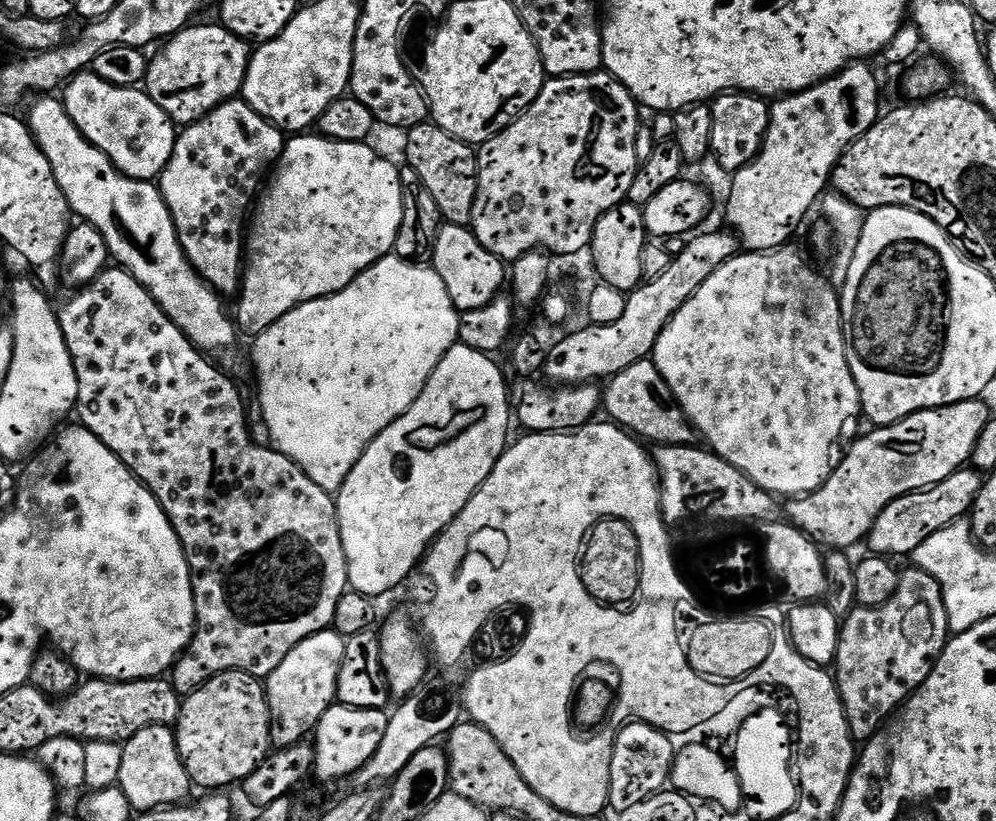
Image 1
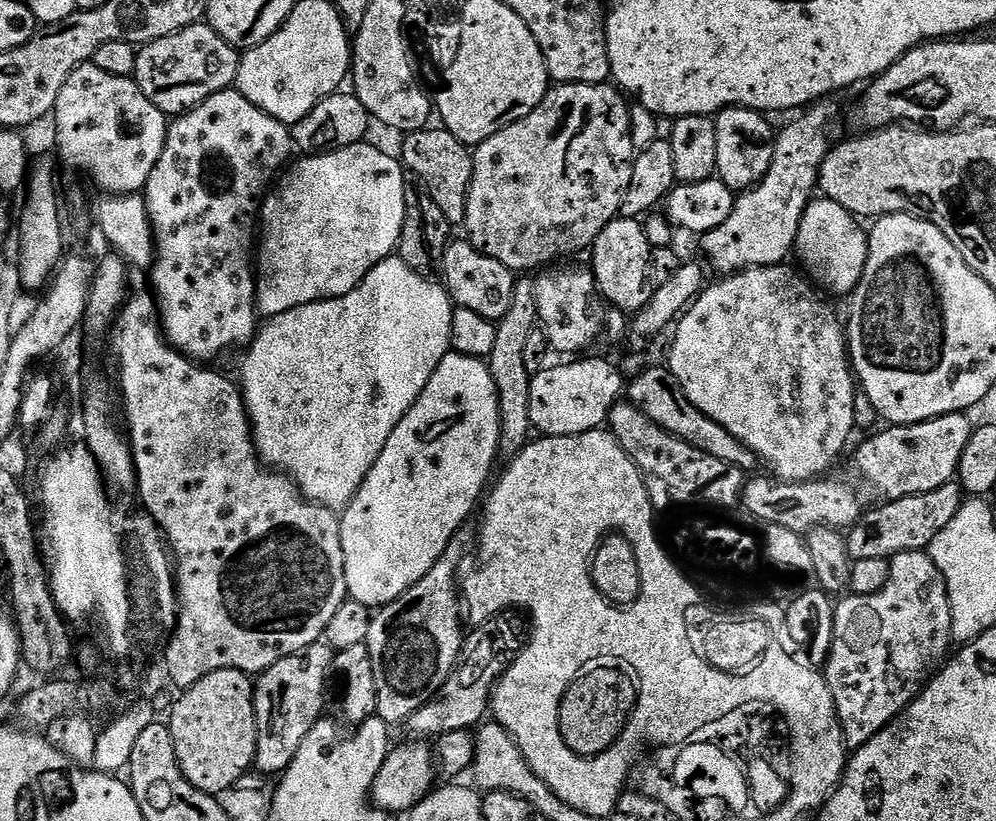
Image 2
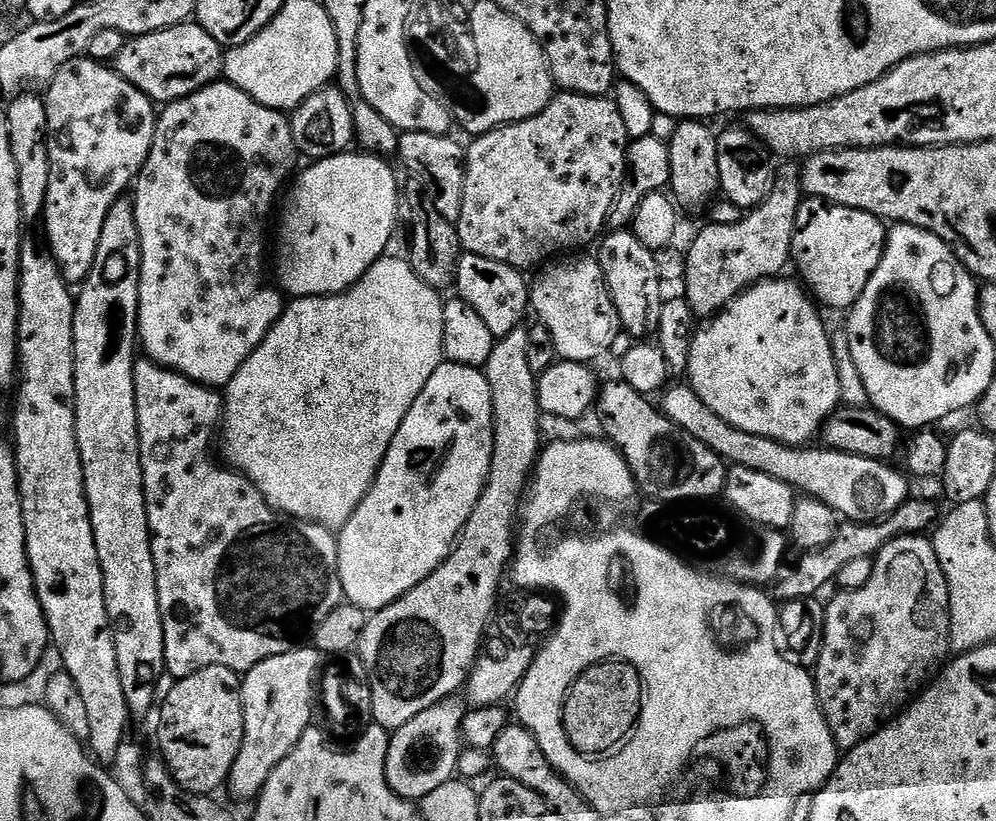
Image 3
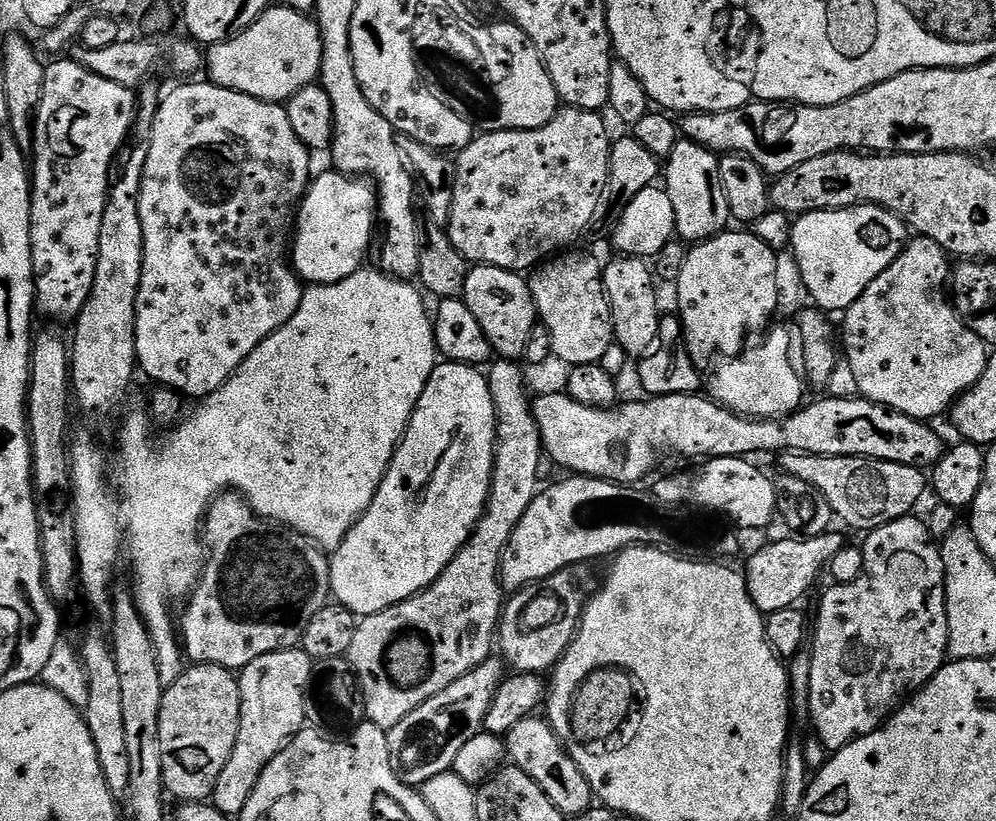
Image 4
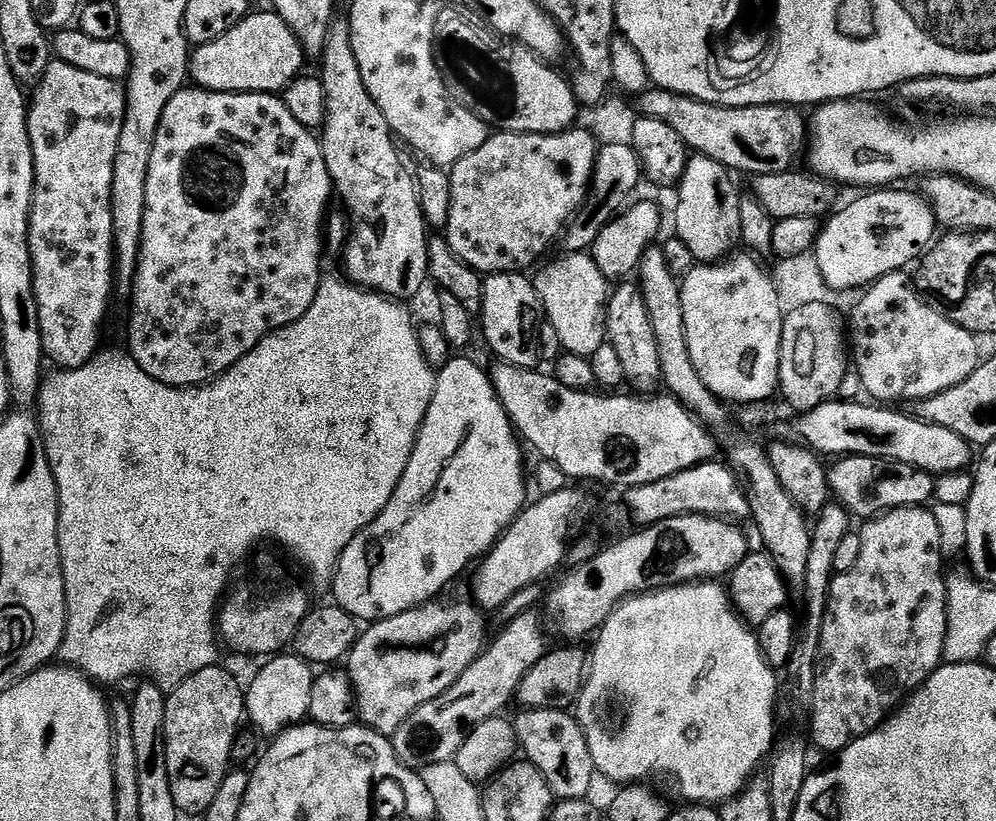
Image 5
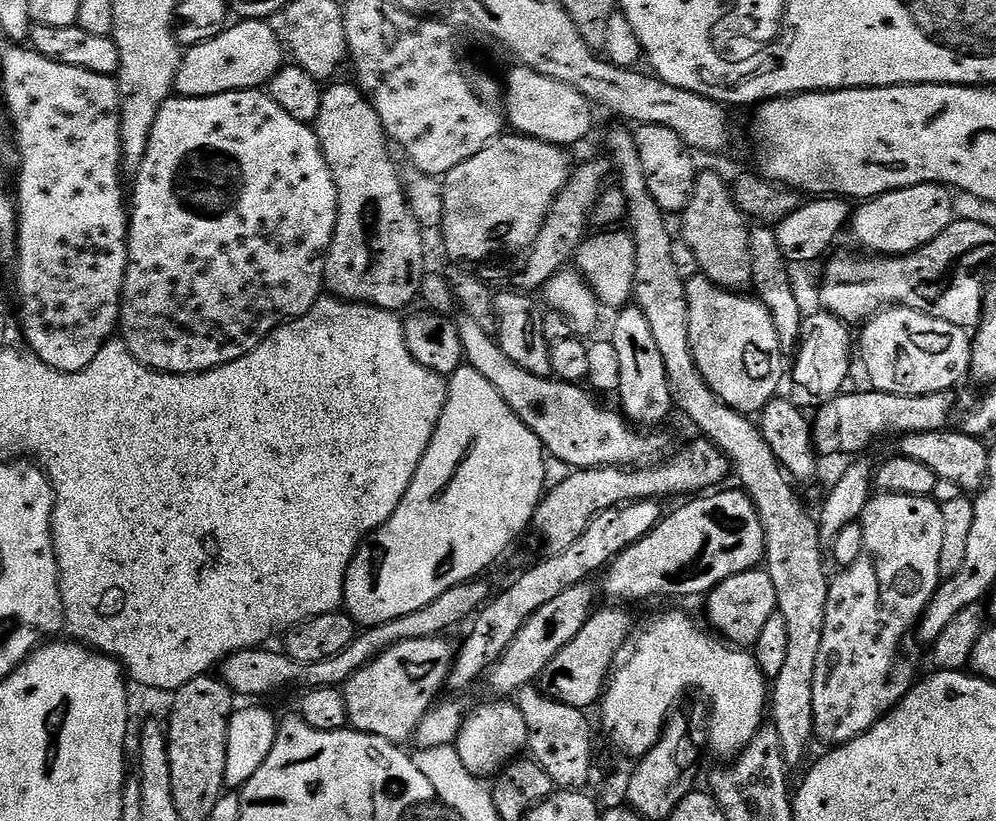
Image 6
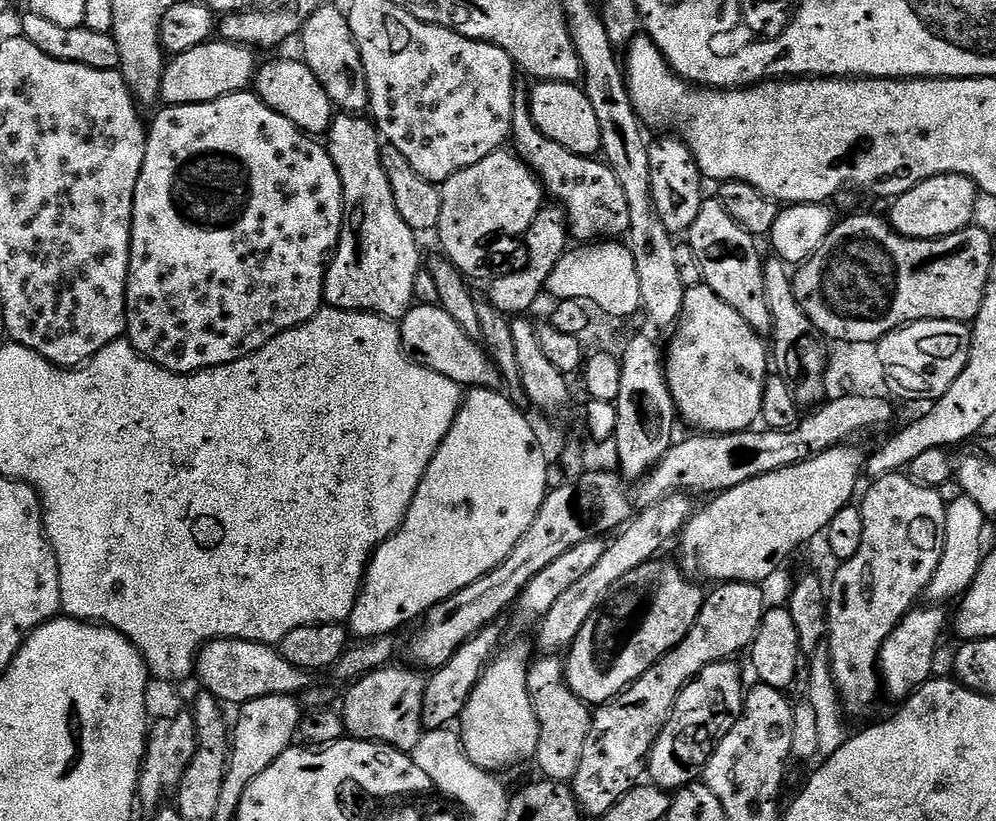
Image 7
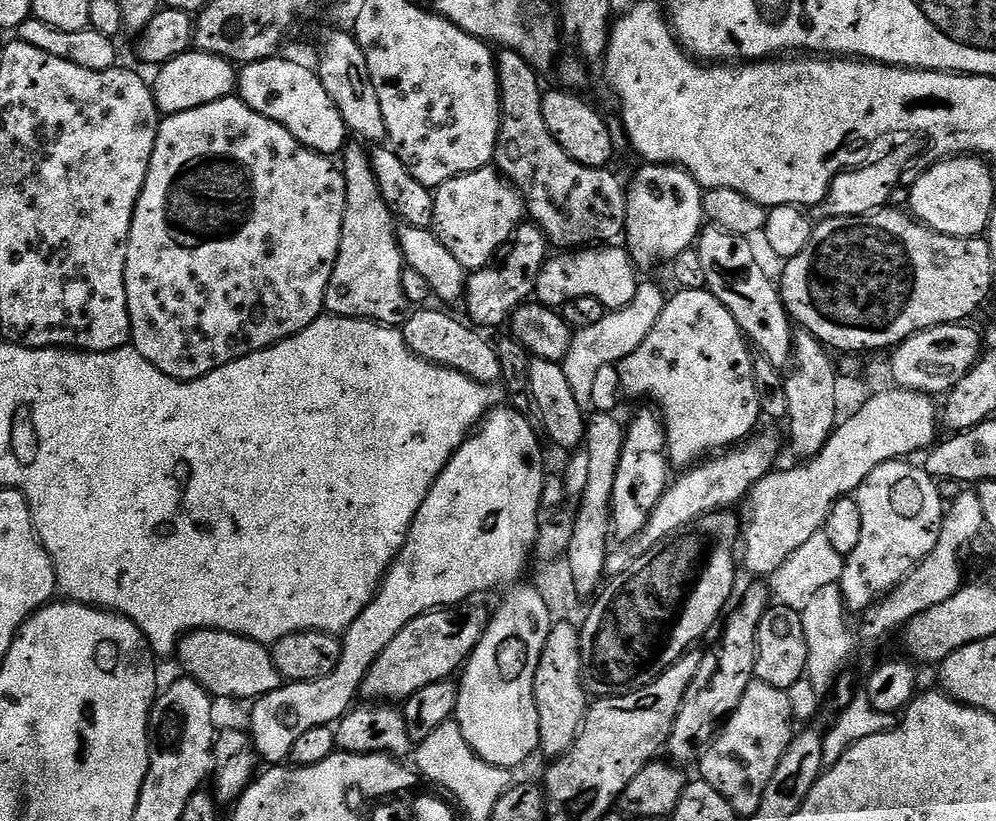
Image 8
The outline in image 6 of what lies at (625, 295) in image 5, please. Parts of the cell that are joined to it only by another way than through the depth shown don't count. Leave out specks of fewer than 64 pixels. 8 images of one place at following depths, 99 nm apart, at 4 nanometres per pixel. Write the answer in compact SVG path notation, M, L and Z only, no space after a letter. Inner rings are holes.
M625 306L615 313L616 321L612 324L610 339L614 350L618 350L618 359L622 365L622 382L618 399L623 415L633 425L645 424L645 429L652 430L668 415L673 415L674 405L670 398L670 386L666 382L666 365L662 362L662 353L650 330L650 322L646 322L646 314L635 306Z

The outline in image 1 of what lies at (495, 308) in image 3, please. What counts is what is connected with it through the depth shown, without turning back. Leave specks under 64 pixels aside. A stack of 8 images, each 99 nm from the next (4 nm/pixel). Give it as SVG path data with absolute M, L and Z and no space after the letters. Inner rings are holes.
M441 223L440 233L430 253L430 267L442 278L446 294L454 302L457 312L463 314L478 310L501 295L500 287L506 284L506 264L499 260L472 233L471 227L463 224Z

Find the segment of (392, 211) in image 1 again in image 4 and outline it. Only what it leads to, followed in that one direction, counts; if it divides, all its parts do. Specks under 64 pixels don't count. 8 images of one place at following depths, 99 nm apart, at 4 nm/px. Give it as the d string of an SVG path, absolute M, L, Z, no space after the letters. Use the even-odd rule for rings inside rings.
M329 170L315 177L308 185L308 193L300 203L296 215L294 239L290 245L290 259L305 285L333 284L350 278L359 268L365 267L368 247L373 247L378 232L378 201L376 189L367 179L357 178L335 170Z

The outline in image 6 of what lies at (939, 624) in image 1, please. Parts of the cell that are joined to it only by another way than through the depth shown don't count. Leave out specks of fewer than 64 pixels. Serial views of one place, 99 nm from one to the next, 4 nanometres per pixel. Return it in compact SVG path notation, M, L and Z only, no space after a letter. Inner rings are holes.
M880 492L879 494L873 495L869 499L867 506L864 511L860 513L858 523L862 526L862 554L858 554L858 562L854 562L848 568L843 569L839 573L840 577L833 579L828 585L828 601L826 602L826 626L822 630L822 647L818 650L818 666L814 666L814 736L817 741L820 740L824 746L839 746L842 744L849 744L854 738L858 738L863 732L869 732L871 728L876 725L877 722L883 718L887 712L891 712L895 708L896 703L902 699L907 692L914 686L914 680L908 677L908 664L900 657L900 647L904 644L904 639L908 636L908 631L915 629L919 625L921 616L924 615L924 611L928 609L928 604L936 596L936 589L940 587L942 583L942 577L940 574L940 559L942 558L942 526L944 525L944 519L942 518L942 510L940 505L932 499L931 496L911 496L910 494L890 494L889 492Z

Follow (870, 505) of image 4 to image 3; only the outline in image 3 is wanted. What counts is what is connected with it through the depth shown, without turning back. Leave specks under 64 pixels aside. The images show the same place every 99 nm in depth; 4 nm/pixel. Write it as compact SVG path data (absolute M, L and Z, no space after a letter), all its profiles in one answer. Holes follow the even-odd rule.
M676 382L664 388L662 397L664 397L664 404L662 403L664 415L670 418L670 422L676 424L683 435L693 436L698 442L710 446L710 450L714 450L714 454L718 454L729 465L746 466L746 470L758 470L758 474L766 474L770 478L778 478L778 482L786 482L790 487L795 488L797 493L805 497L826 502L845 521L853 520L859 524L877 523L886 519L890 514L894 514L894 510L898 510L898 506L902 506L910 498L909 477L903 471L900 473L898 469L891 468L888 465L891 463L884 460L871 460L865 456L825 450L823 447L820 449L816 448L817 446L782 444L770 438L762 438L758 434L746 434L746 430L738 430L730 426L730 422L718 418L718 414L714 414L714 410L710 410L710 406L706 406L702 398L698 398L695 390L684 382Z

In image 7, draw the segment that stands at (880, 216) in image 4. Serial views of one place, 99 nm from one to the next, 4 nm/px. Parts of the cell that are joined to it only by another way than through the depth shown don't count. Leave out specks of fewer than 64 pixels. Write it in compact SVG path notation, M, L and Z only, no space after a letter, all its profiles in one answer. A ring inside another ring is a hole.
M946 174L945 176L932 176L914 186L910 191L895 197L890 215L890 223L901 236L908 236L911 240L937 240L943 236L949 236L955 232L961 232L969 227L975 218L975 202L978 189L973 180L958 174Z

